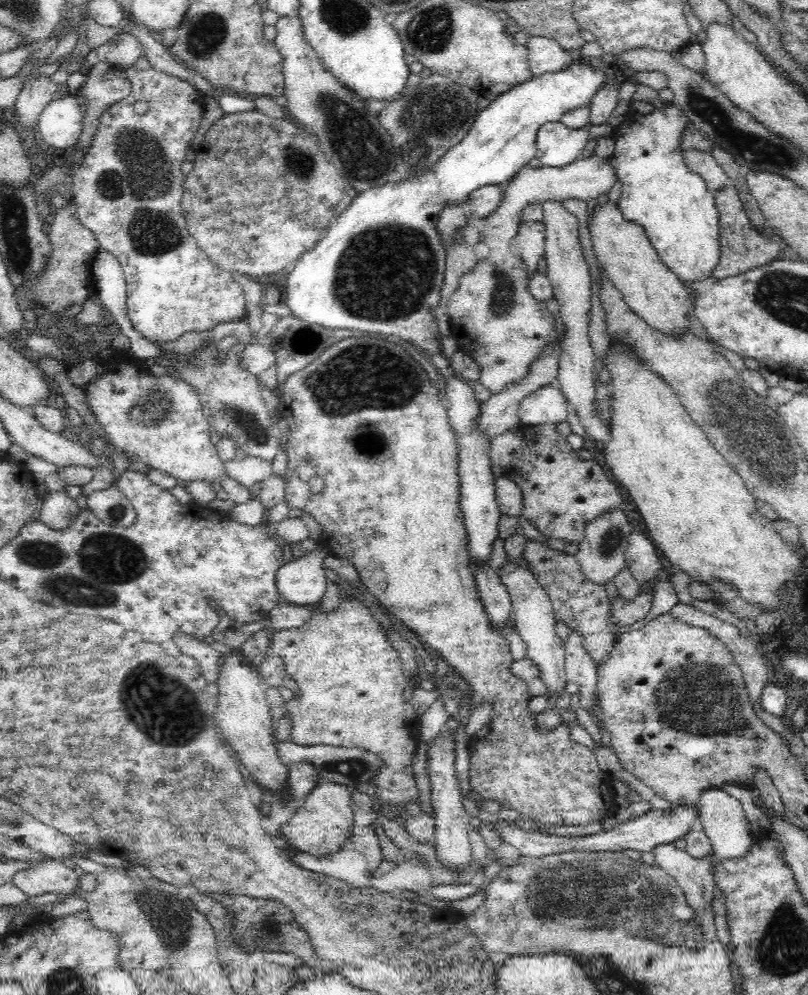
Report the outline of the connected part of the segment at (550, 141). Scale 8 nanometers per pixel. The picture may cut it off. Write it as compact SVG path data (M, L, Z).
M561 121L546 122L540 126L536 136L535 158L538 158L542 167L550 168L562 168L580 158L584 146L591 138L588 125L571 129Z

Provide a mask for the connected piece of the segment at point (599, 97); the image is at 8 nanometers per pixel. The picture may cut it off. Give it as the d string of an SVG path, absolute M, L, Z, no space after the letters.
M618 73L617 75L613 81L600 86L600 90L594 94L589 106L589 126L606 124L608 118L612 116L618 102L617 90L624 79L624 74Z

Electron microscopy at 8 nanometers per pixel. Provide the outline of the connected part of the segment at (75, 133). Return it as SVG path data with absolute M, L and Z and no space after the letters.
M69 92L61 99L52 99L40 113L38 130L46 145L64 150L79 142L84 116L76 98Z

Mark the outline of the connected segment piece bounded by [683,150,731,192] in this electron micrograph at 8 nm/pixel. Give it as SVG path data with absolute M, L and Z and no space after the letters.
M686 150L686 152L683 152L683 159L684 164L692 172L704 179L709 192L721 190L724 186L731 184L724 169L710 152Z

